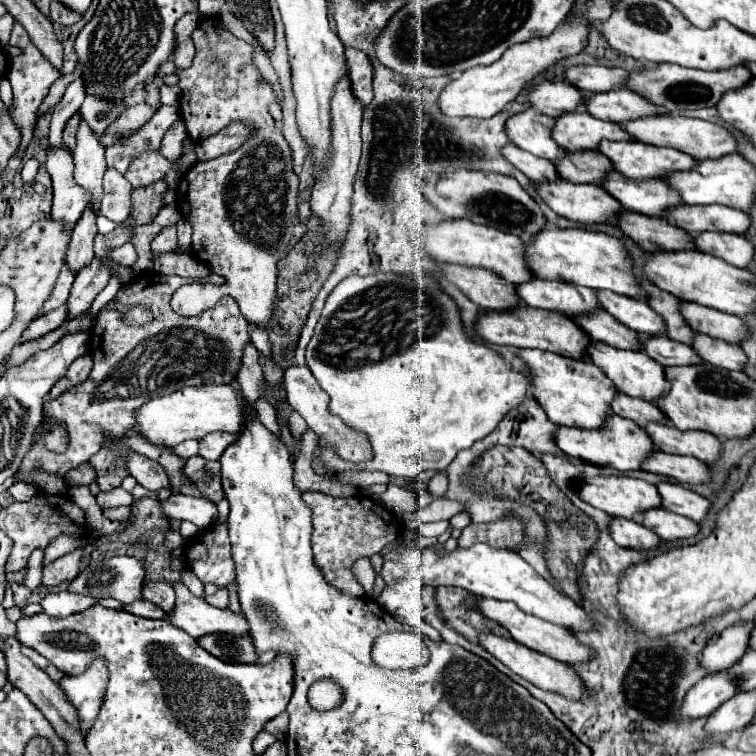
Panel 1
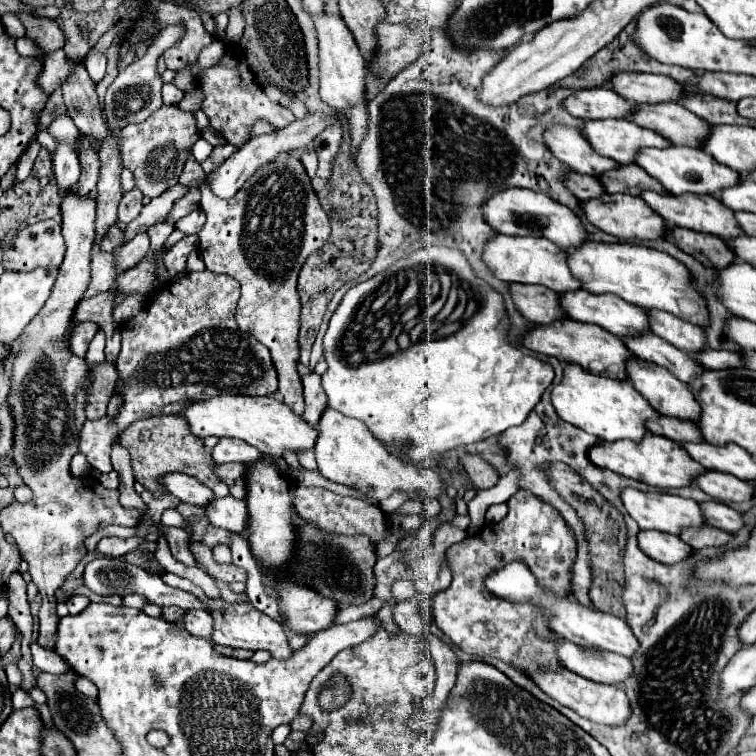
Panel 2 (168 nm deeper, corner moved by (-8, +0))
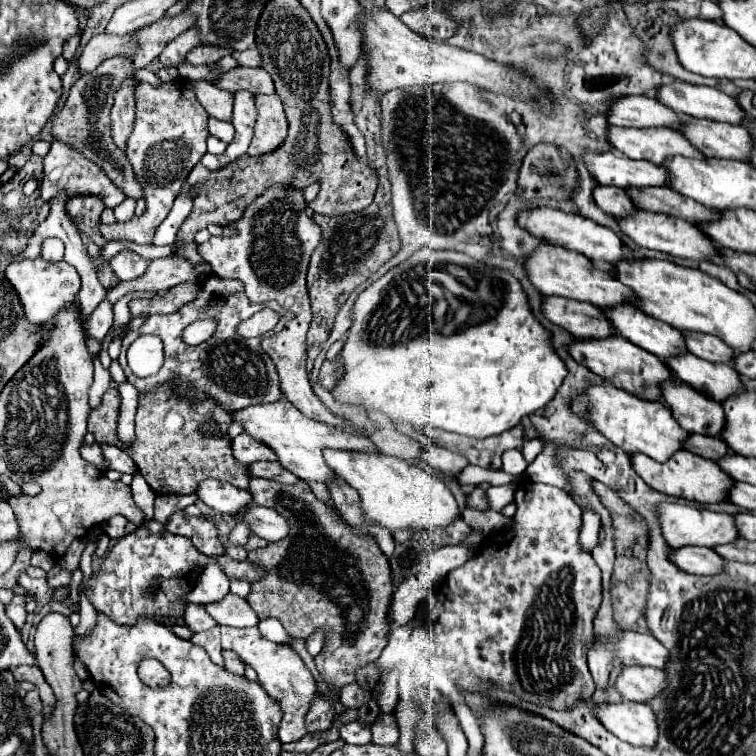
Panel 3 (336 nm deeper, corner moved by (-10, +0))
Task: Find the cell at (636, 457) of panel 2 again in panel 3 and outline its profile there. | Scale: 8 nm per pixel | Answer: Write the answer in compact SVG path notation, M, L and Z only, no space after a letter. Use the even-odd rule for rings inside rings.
M686 449L678 451L676 455L672 455L666 463L658 463L654 459L650 459L648 455L632 455L632 465L634 471L656 491L666 493L666 495L674 495L674 497L684 497L688 501L696 501L696 503L722 503L728 501L728 493L734 485L734 479L730 479L730 475L726 475L716 461L708 461L702 459L700 455L694 455Z

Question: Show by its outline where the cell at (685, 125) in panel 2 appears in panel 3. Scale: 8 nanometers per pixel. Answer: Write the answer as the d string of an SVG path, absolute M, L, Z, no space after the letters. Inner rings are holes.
M694 119L688 121L680 129L706 157L718 159L734 159L734 161L750 161L750 151L754 147L752 135L746 127Z

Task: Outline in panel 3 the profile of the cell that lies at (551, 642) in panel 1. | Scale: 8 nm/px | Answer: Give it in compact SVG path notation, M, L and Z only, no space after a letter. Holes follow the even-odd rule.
M624 667L620 673L616 687L622 693L626 701L636 703L648 703L654 697L658 697L666 687L670 679L664 671L654 667Z

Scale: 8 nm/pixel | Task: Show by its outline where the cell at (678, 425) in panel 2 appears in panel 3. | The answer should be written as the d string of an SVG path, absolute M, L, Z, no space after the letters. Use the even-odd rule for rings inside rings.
M690 435L690 439L684 443L684 449L710 461L720 461L730 453L730 449L726 447L726 443L722 443L720 437L708 435Z

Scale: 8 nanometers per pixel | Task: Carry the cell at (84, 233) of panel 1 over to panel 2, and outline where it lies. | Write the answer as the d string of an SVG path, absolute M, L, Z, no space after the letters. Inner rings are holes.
M116 131L108 133L108 143L102 143L100 147L100 175L98 175L98 197L96 197L96 239L94 239L94 251L100 249L102 237L108 233L108 229L116 223L116 207L122 197L122 185L120 185L120 157L116 155Z

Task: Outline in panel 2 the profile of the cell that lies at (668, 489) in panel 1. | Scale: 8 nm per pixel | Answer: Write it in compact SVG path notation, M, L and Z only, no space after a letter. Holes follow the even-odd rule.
M702 501L698 505L702 509L702 515L704 515L706 523L712 525L712 527L718 527L718 529L724 529L728 533L734 533L744 525L742 515L738 511L734 511L734 509L730 509L722 501Z

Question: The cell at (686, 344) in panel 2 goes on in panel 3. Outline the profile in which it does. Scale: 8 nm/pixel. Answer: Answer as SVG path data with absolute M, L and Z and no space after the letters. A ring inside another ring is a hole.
M684 333L688 351L712 361L712 363L732 363L734 359L734 349L730 349L722 339L714 337L714 335L706 335L706 333Z

